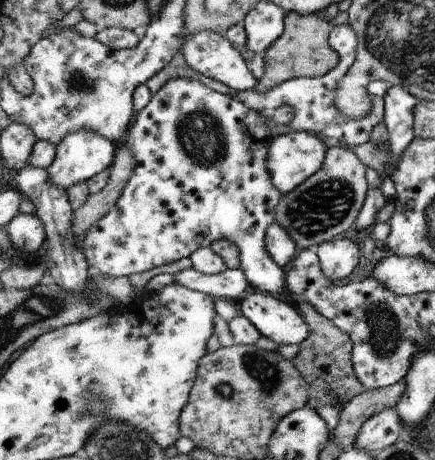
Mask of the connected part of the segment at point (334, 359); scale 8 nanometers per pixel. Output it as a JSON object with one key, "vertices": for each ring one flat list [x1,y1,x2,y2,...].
{"vertices":[[299,300,297,309,306,319,311,335,299,345,300,351,291,364,303,374,310,386,307,406,313,410,328,405,345,408,351,399,366,391,353,370,353,343,348,334,342,333,328,318,321,316,314,306]]}

